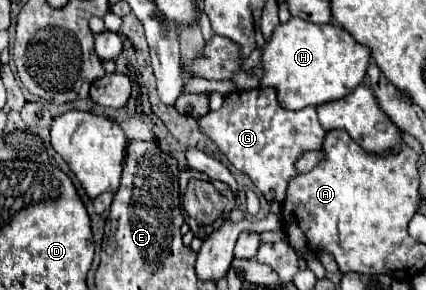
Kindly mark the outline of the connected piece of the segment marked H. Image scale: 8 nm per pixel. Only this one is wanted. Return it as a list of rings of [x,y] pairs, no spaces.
[[[290,17],[286,25],[276,27],[270,43],[266,43],[262,51],[262,67],[266,73],[260,87],[274,89],[278,103],[282,103],[284,109],[302,109],[306,105],[318,107],[350,95],[366,77],[370,59],[372,51],[356,43],[342,27],[334,23],[314,25],[304,19]]]

